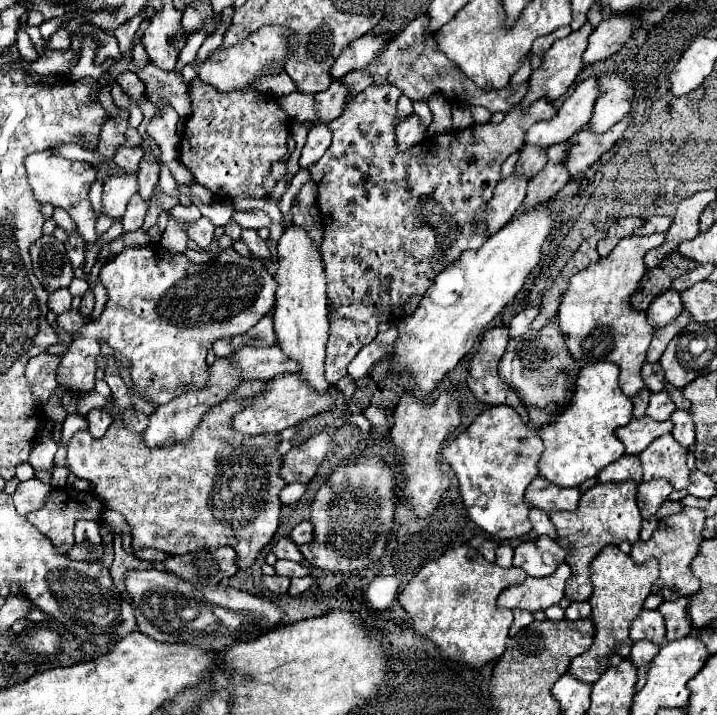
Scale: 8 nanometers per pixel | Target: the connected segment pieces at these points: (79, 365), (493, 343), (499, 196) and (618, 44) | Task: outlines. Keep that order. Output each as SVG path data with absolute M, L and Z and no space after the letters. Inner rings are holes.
M151 243L145 247L125 247L119 255L113 255L103 263L99 279L103 279L103 287L109 295L107 307L99 319L89 321L73 335L73 347L67 351L67 355L63 355L57 369L57 381L61 385L66 383L68 390L77 394L93 391L97 357L101 355L101 341L105 341L117 357L131 359L131 365L147 363L147 347L151 347L151 389L141 389L141 393L147 393L149 397L145 399L155 407L169 403L177 393L181 393L181 385L197 387L205 383L207 349L217 339L245 333L261 319L261 315L271 313L275 307L277 289L277 281L273 279L273 275L267 273L263 261L241 257L235 253L233 247L225 249L213 263L207 265L191 263L181 253L173 255L159 243Z
M495 327L495 329L485 331L481 345L471 359L467 385L481 403L509 405L529 425L529 415L527 415L525 405L521 403L517 393L507 383L503 383L501 377L497 375L497 363L505 353L507 341L509 337L507 337L505 327Z
M515 173L495 187L493 197L489 199L489 205L483 213L483 221L487 225L485 235L497 233L501 227L505 227L517 213L519 205L525 199L525 189L527 189L527 179L517 177Z
M619 15L603 19L589 37L589 45L583 53L583 63L593 65L615 55L629 39L631 29L633 29L633 19L619 19Z

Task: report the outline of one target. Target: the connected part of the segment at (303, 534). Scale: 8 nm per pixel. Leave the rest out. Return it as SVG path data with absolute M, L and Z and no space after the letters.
M301 521L289 535L297 545L303 545L303 543L309 543L313 541L313 525L309 521Z

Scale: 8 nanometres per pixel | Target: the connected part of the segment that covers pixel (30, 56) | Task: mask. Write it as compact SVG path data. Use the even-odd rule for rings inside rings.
M23 33L23 35L17 37L17 49L19 49L19 53L21 53L21 59L25 59L25 61L29 61L29 63L39 57L39 53L35 51L35 47L33 47L33 43L31 43L31 39L29 39L27 33Z

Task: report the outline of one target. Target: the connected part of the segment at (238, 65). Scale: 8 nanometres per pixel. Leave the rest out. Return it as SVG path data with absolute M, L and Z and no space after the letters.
M261 27L253 33L243 43L237 43L233 47L225 47L221 51L211 53L199 67L197 75L201 81L217 87L219 91L231 91L231 89L241 89L241 87L251 87L257 75L265 75L265 65L277 63L277 67L285 65L287 57L287 29L283 27Z

